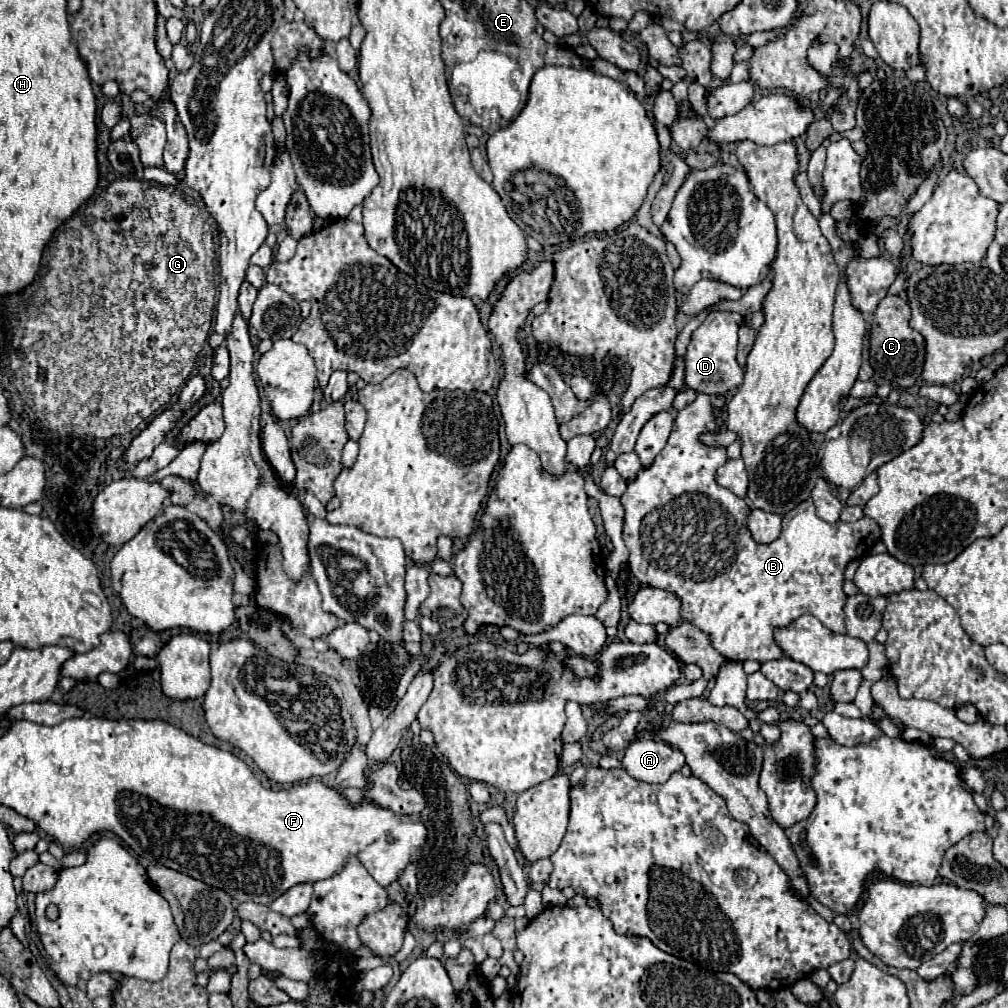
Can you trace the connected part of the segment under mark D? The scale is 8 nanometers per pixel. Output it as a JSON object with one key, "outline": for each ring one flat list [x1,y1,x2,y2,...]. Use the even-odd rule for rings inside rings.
{"outline":[[713,312,707,314,703,324,691,334,691,342,685,354,685,384,697,392,711,396,731,394,743,382,743,370,735,360,737,352,737,330,743,324,743,316,735,312]]}

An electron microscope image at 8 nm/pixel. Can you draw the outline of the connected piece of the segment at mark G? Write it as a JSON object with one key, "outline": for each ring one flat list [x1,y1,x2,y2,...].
{"outline":[[115,180,111,182,99,196,87,200,77,212,75,216,71,216,63,226,59,226,59,230,55,232,53,240,49,242,47,246,47,254,49,254,49,262,47,262,47,272,43,274,43,278,39,280,39,288,35,290,25,314,21,314,21,322,19,322,19,328,15,332,15,338,13,338,13,350,11,350,11,358,9,358,10,368,13,370,13,384,15,388,19,390,21,398,25,400,25,404,35,412,35,416,41,420,41,424,53,432,59,432,59,434,91,434,95,438,111,438,111,436,117,436,117,434,127,434,127,432,133,432,135,428,139,428,139,424,143,424,147,418,151,418,165,402,169,402,169,398,177,392,177,388,181,384,185,384,185,380,189,378,193,366,195,366,195,360,197,360,197,354,203,350,203,344,209,336,209,328,211,328,211,320,213,320,213,310,215,310,215,274,217,274,217,256,215,256,215,240,213,240,213,234,211,234,211,216,209,212,205,210,205,204,201,200,201,196,189,188,183,180,179,180,177,186,161,186,161,184,153,184,153,182,143,182,143,180]]}

